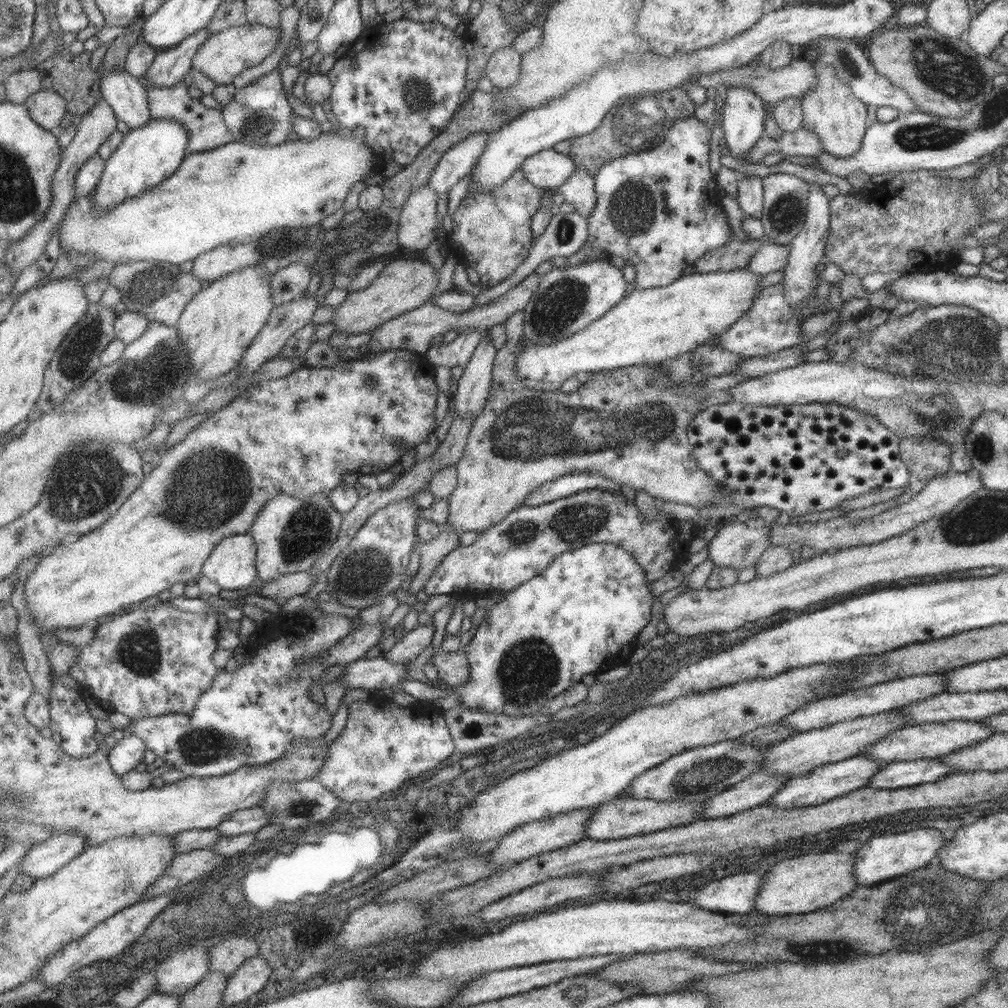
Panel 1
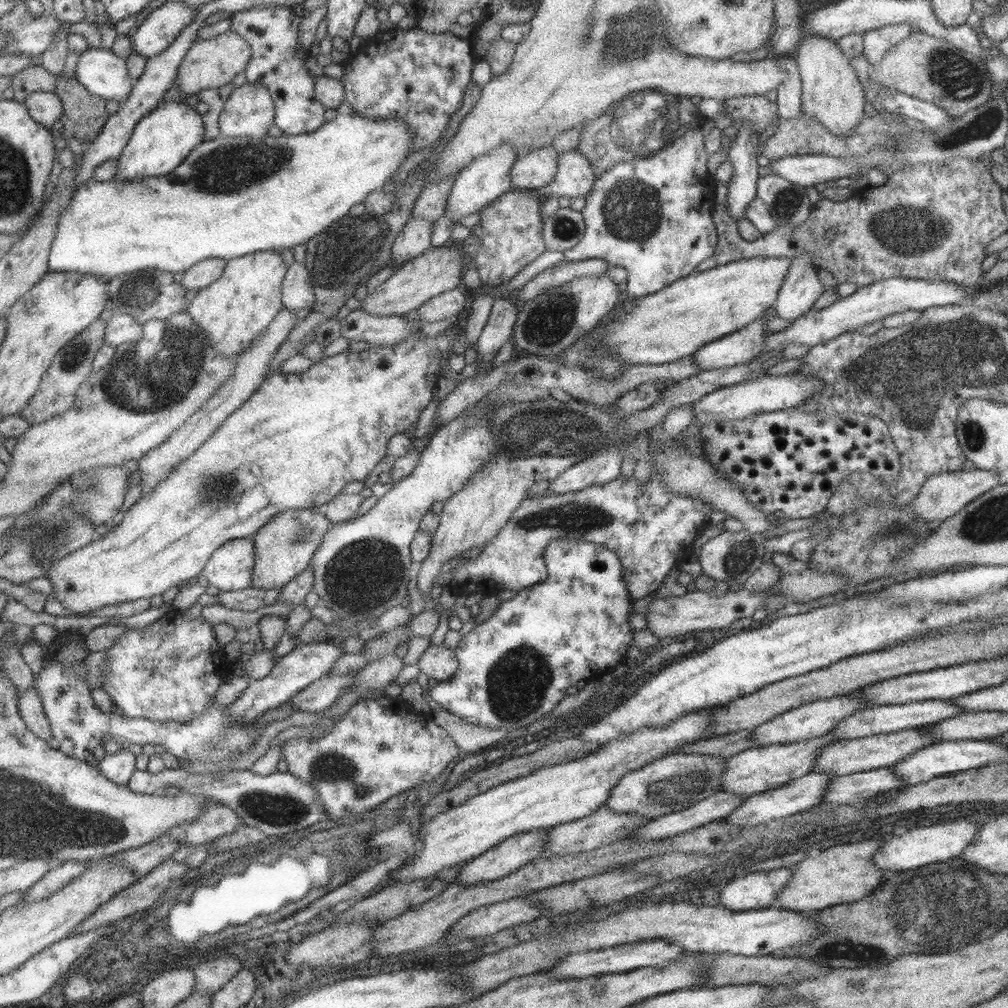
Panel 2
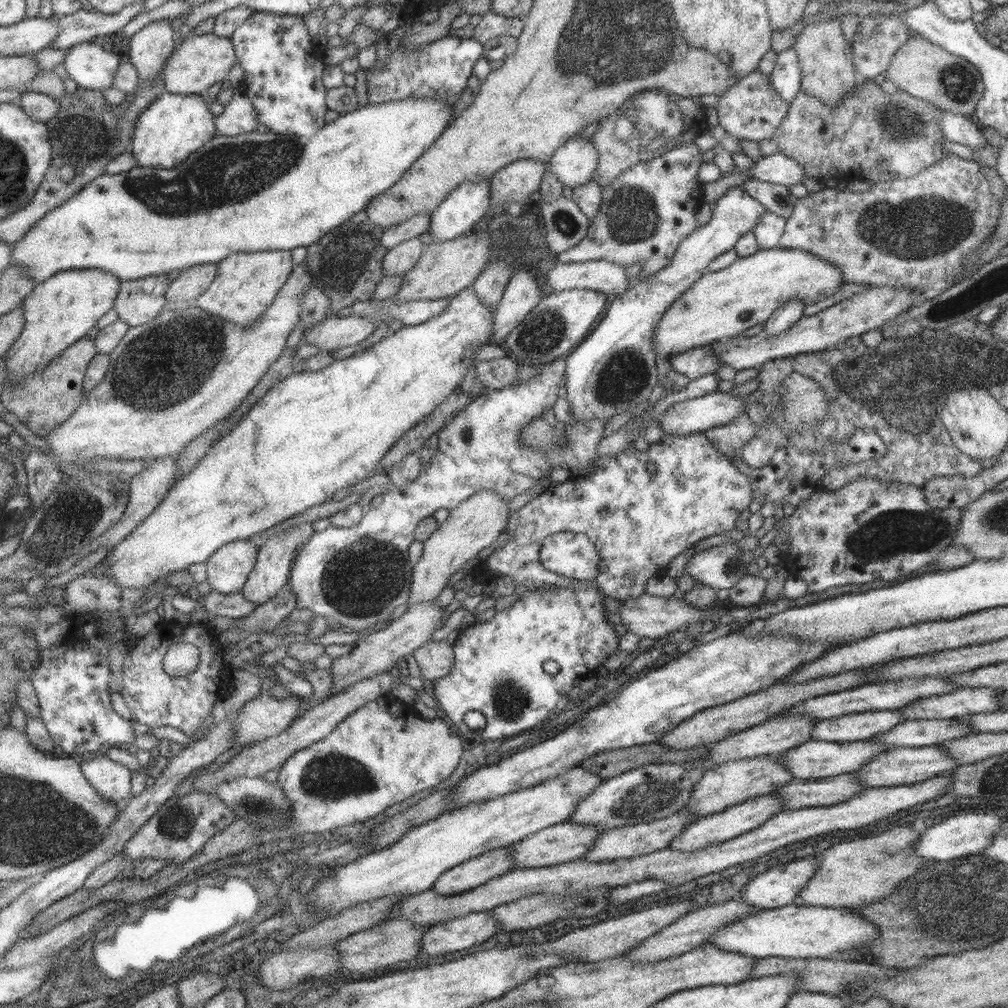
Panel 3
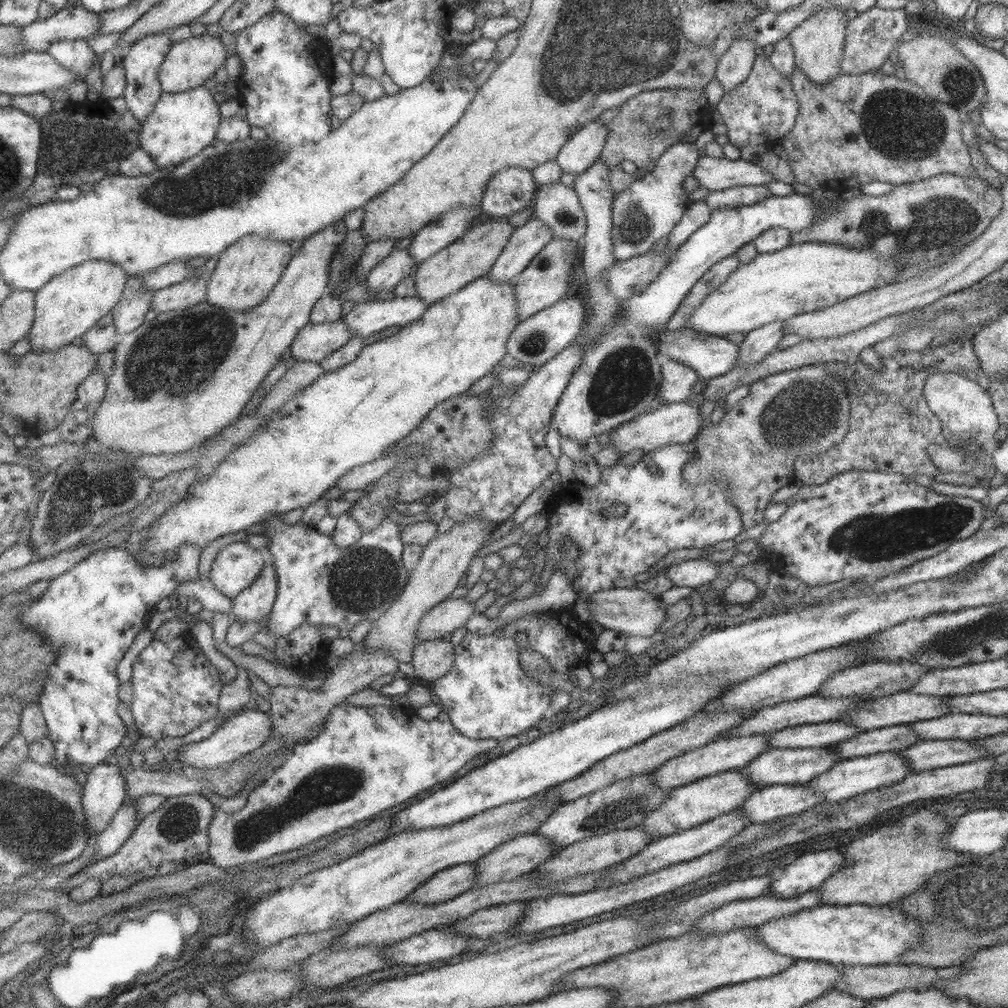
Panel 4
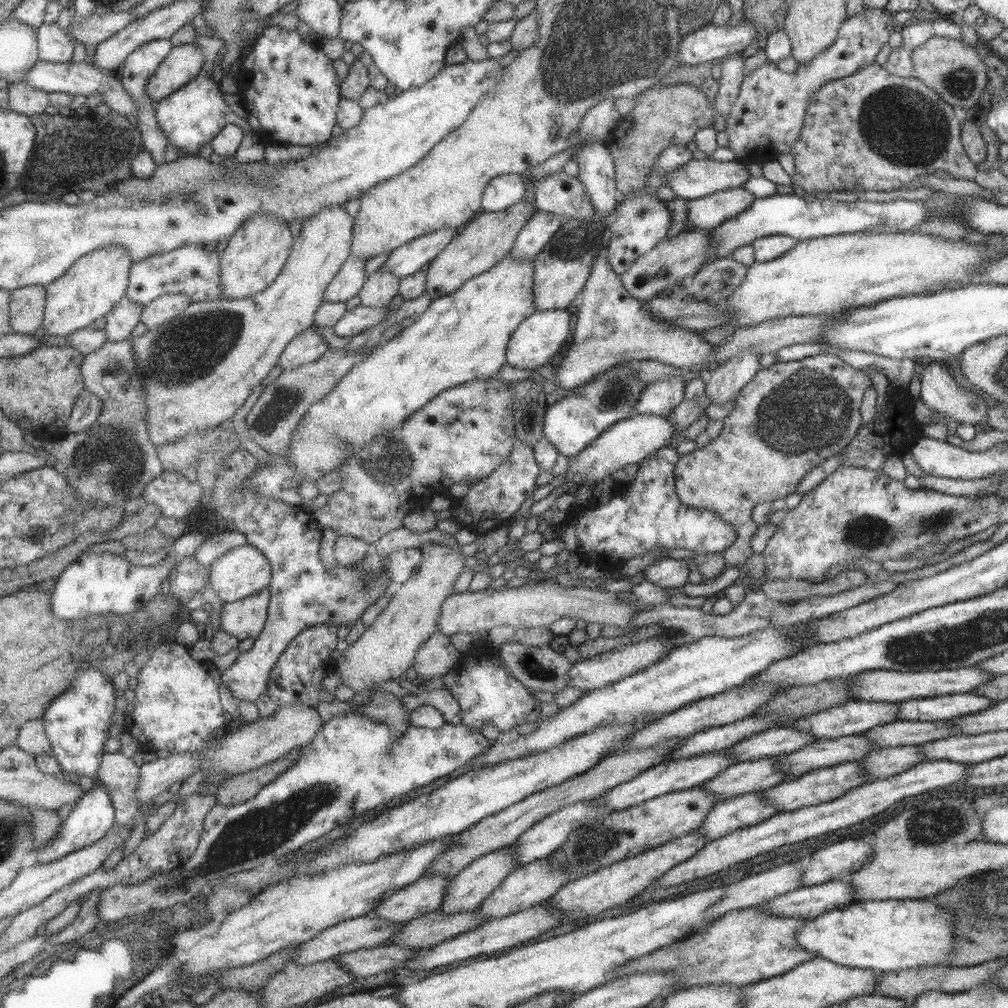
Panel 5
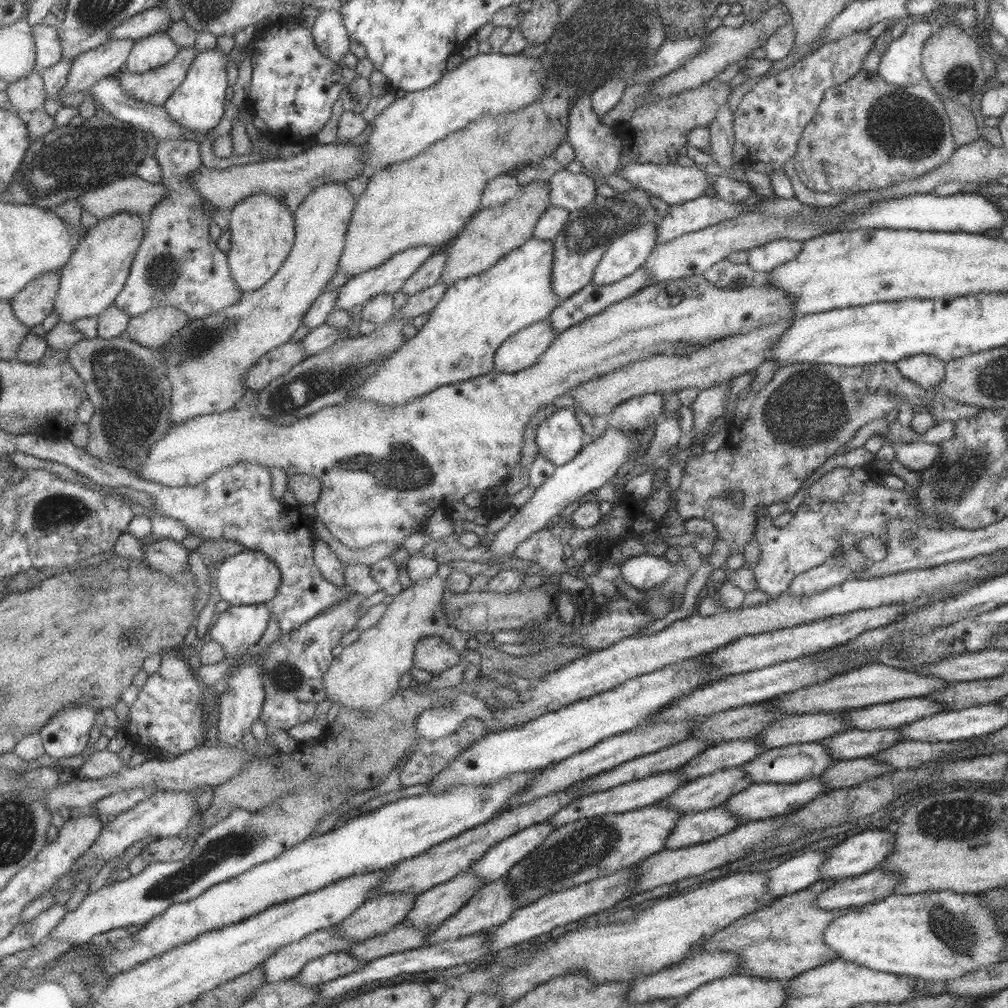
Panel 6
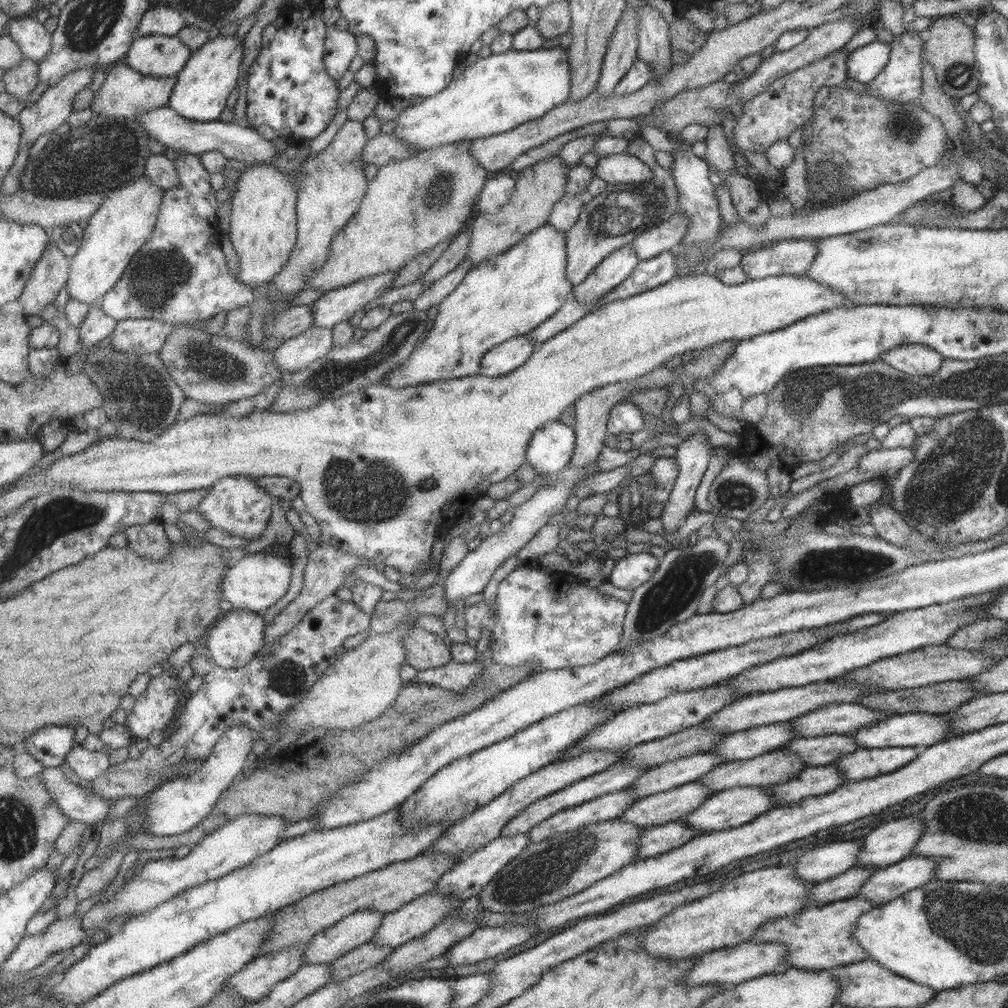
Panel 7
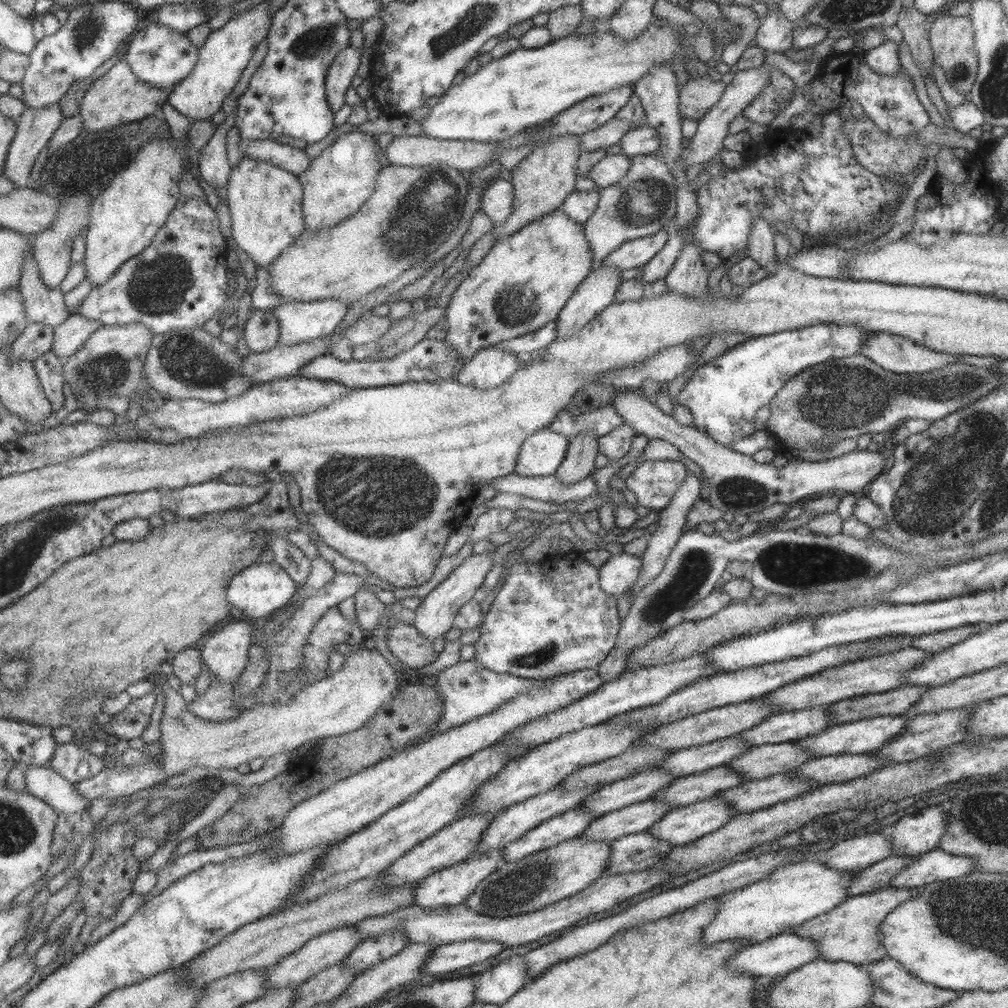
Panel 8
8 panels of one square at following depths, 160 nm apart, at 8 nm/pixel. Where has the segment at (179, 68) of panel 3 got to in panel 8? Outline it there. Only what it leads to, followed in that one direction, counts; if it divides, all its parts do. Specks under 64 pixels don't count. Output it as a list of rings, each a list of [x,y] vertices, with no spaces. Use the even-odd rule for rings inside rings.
[[[124,57],[115,63],[111,70],[107,71],[101,78],[94,81],[93,86],[87,91],[82,100],[80,108],[80,117],[84,124],[86,132],[105,132],[113,130],[122,124],[132,123],[135,120],[143,120],[170,100],[169,88],[159,88],[151,86],[149,83],[141,80],[136,72],[133,72],[131,65]]]

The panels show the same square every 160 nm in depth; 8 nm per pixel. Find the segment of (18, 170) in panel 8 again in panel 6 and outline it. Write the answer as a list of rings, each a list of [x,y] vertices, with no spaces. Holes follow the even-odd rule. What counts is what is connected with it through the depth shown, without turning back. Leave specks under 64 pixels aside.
[[[112,38],[95,50],[85,52],[72,61],[66,84],[58,92],[60,106],[73,92],[92,92],[92,88],[106,76],[116,76],[125,70],[137,40]]]

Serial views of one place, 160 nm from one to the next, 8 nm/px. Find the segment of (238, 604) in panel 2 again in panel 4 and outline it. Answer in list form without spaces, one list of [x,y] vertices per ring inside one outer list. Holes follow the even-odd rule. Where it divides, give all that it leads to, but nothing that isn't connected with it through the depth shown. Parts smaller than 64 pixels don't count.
[[[201,575],[198,579],[181,583],[176,594],[195,598],[203,604],[203,608],[211,612],[225,613],[232,618],[233,599],[214,585],[210,575]]]

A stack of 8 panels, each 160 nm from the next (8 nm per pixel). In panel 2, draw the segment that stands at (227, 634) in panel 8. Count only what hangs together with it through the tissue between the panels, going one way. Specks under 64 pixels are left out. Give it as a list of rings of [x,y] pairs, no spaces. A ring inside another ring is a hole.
[[[290,508],[274,516],[253,538],[256,542],[256,565],[252,586],[255,588],[277,588],[287,584],[294,576],[305,570],[314,556],[326,530],[334,525],[321,512],[312,513],[310,509]]]

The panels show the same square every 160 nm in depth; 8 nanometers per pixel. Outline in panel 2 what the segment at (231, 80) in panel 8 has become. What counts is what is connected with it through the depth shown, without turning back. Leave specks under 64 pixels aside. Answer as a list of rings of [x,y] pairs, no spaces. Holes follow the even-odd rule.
[[[183,101],[162,102],[153,112],[145,115],[135,127],[133,136],[119,158],[118,181],[137,180],[146,176],[165,176],[183,164],[191,152],[206,140],[204,114]]]

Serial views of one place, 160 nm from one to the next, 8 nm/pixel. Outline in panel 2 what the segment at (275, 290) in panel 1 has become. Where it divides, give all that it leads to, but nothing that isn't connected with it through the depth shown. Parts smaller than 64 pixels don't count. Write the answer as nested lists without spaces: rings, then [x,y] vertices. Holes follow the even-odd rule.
[[[293,262],[282,280],[282,306],[293,312],[300,308],[312,308],[315,293],[304,263]]]

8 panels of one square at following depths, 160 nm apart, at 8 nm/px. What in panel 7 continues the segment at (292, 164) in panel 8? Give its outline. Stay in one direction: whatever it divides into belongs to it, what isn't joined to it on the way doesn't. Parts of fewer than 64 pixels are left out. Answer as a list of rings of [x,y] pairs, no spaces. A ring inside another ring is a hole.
[[[169,106],[156,108],[151,112],[140,114],[135,119],[169,149],[187,152],[193,155],[205,155],[212,151],[221,152],[228,160],[235,159],[248,164],[269,165],[272,164],[277,152],[273,150],[271,141],[266,140],[257,132],[255,127],[241,122],[224,121],[194,121],[181,116],[174,108]]]

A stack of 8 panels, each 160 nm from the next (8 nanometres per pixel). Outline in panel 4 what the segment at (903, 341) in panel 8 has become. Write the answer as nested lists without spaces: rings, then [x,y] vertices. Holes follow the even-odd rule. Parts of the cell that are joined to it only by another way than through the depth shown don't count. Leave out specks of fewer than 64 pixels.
[[[935,372],[931,376],[927,376],[927,380],[923,386],[923,397],[929,407],[929,411],[945,426],[953,437],[963,432],[968,432],[973,441],[968,441],[971,448],[975,448],[981,443],[985,447],[989,447],[993,433],[999,427],[997,415],[988,393],[981,389],[973,380],[964,378],[951,372]]]

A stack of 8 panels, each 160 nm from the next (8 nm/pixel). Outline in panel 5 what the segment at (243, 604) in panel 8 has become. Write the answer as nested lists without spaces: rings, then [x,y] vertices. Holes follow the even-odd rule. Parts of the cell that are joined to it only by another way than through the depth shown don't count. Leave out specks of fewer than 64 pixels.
[[[247,544],[232,548],[219,560],[216,560],[210,568],[209,578],[220,600],[224,604],[233,603],[258,594],[268,587],[272,579],[272,568],[270,567],[270,561],[266,559],[266,556],[263,556],[263,552],[256,546]]]

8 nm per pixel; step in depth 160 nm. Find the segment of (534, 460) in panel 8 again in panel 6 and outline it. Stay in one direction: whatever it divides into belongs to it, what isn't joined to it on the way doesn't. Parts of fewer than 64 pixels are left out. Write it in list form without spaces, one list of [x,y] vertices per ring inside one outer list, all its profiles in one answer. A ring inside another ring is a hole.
[[[558,409],[537,426],[535,444],[538,454],[561,466],[569,462],[582,448],[583,432],[573,410]]]

